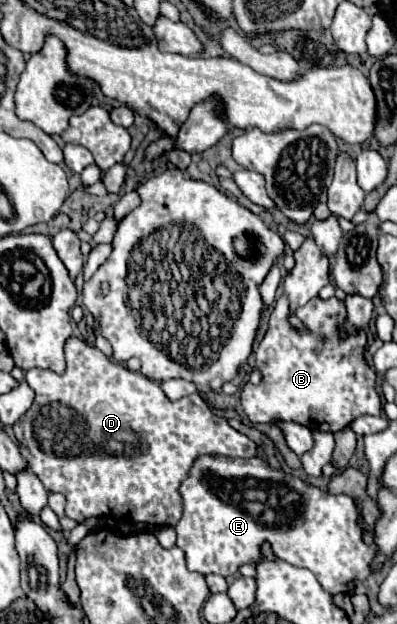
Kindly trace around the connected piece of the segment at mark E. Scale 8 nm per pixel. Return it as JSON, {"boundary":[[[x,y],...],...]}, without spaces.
{"boundary":[[[204,455],[198,457],[188,473],[188,477],[180,485],[182,497],[182,517],[174,527],[178,533],[176,545],[184,549],[186,563],[190,571],[198,571],[202,575],[234,575],[240,565],[256,563],[258,549],[264,541],[272,545],[272,551],[278,559],[284,559],[290,565],[310,569],[320,585],[328,589],[332,595],[336,593],[352,593],[358,581],[364,581],[372,575],[368,569],[368,561],[372,561],[372,547],[362,541],[362,529],[358,525],[358,513],[352,497],[348,495],[332,495],[320,491],[304,483],[298,477],[292,477],[284,471],[272,469],[266,459],[250,457],[250,459],[230,459],[222,455]]]}

